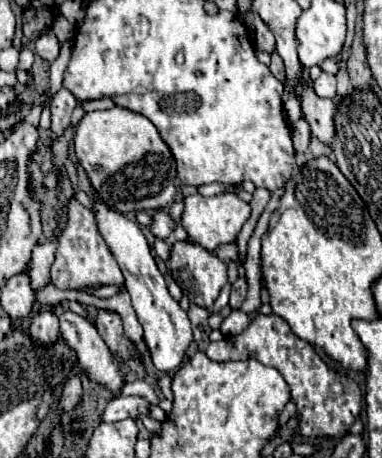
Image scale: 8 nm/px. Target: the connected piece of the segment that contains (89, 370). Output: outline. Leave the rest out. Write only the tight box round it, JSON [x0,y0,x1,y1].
[59,311,123,389]

